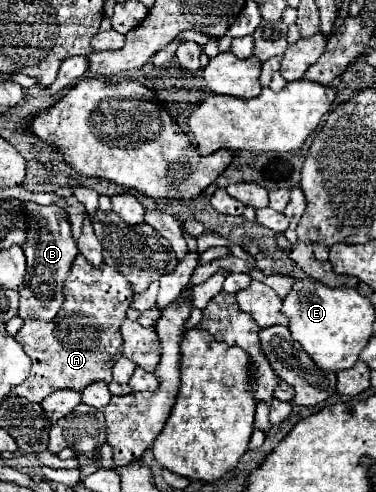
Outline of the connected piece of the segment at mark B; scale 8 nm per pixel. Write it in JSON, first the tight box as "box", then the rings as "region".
{"box":[19,202,79,320],"region":[[[25,202],[25,210],[31,218],[29,222],[29,236],[23,244],[25,256],[27,256],[27,274],[25,274],[25,288],[19,292],[19,316],[23,320],[51,320],[65,302],[63,296],[63,284],[69,276],[69,268],[73,266],[73,260],[77,258],[79,250],[75,240],[71,238],[71,226],[61,216],[61,210],[57,206],[37,206],[33,202]]]}

